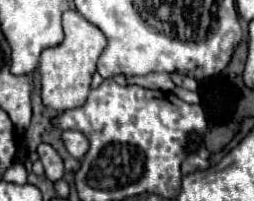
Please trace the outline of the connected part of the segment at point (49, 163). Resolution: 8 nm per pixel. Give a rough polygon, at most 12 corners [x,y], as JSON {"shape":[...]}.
{"shape":[[51,145],[37,147],[45,177],[59,181],[65,171]]}

